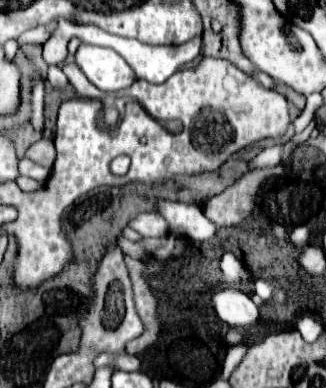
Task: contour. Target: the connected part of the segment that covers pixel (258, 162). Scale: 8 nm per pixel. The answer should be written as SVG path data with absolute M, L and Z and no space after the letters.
M276 144L264 149L250 161L250 170L273 167L281 163L283 144Z

